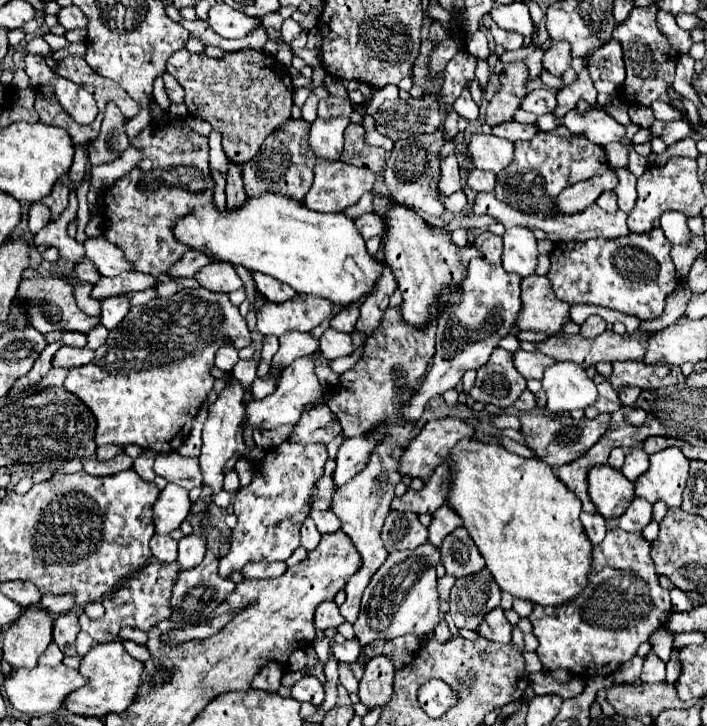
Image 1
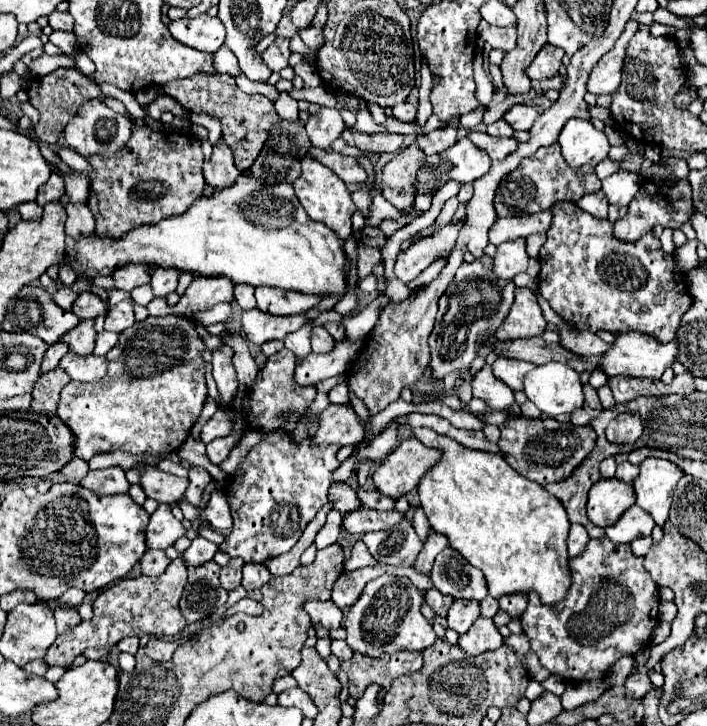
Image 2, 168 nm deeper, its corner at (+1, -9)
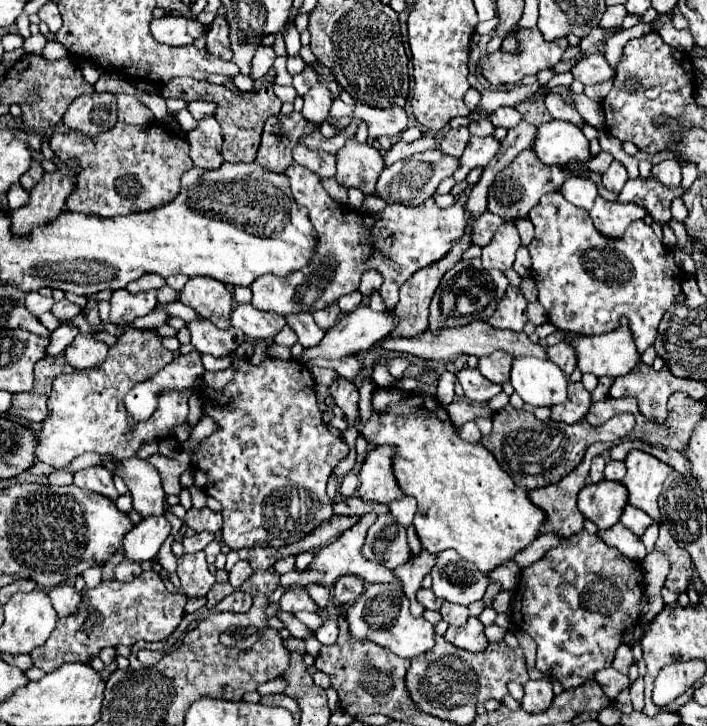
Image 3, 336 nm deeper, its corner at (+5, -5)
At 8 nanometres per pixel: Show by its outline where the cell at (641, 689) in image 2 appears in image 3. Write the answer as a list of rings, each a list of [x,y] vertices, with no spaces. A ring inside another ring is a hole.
[[[608,667],[608,669],[598,671],[594,679],[602,685],[604,693],[606,693],[610,699],[616,699],[616,697],[618,697],[618,693],[620,693],[622,689],[630,687],[630,679],[628,679],[628,675],[624,675],[624,673],[620,673],[620,671],[616,671],[614,667]]]

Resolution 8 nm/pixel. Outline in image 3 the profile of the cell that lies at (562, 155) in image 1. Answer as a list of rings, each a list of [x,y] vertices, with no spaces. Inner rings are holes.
[[[526,149],[524,153],[520,153],[510,167],[506,167],[504,171],[500,171],[494,179],[494,183],[488,189],[488,211],[496,213],[504,219],[510,217],[528,217],[530,209],[538,205],[540,197],[544,193],[550,191],[560,191],[560,185],[570,179],[570,177],[580,177],[582,171],[586,171],[584,163],[570,163],[566,167],[560,165],[544,165],[536,153],[532,153],[532,149]]]

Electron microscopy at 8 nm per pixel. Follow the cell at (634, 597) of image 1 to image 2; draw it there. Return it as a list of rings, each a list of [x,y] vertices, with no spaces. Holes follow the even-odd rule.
[[[608,537],[590,539],[584,553],[572,557],[568,565],[572,569],[568,595],[554,605],[544,605],[536,593],[528,593],[528,607],[520,617],[520,623],[524,633],[530,637],[532,651],[552,675],[558,675],[564,681],[604,679],[616,659],[624,655],[636,655],[648,645],[650,633],[658,623],[658,585],[644,569],[642,557],[632,553],[630,545],[616,545],[608,541]]]

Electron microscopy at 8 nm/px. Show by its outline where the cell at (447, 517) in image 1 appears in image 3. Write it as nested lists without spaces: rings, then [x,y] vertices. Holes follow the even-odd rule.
[[[422,549],[420,555],[414,555],[406,565],[394,569],[396,577],[402,581],[402,589],[404,589],[406,597],[408,597],[410,603],[412,603],[412,605],[410,605],[410,611],[412,611],[414,617],[418,617],[418,615],[422,617],[424,611],[426,611],[426,609],[416,601],[416,591],[420,589],[422,579],[430,573],[432,565],[434,565],[434,555],[430,555],[426,549]]]

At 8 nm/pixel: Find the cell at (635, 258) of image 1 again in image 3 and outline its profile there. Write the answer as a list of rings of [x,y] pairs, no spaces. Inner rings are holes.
[[[558,191],[546,193],[536,209],[530,211],[528,219],[534,223],[536,229],[534,241],[528,245],[528,251],[532,255],[532,277],[538,287],[538,301],[546,309],[548,321],[562,331],[600,335],[616,329],[620,325],[620,319],[626,317],[634,333],[638,351],[644,353],[650,345],[654,345],[662,315],[674,303],[674,297],[682,291],[680,283],[684,271],[676,265],[672,249],[664,247],[662,241],[654,237],[652,227],[644,221],[634,221],[626,229],[624,237],[608,239],[592,225],[588,211],[572,205]]]

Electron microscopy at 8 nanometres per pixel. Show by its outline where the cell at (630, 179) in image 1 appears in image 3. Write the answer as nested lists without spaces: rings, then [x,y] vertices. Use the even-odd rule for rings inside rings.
[[[614,161],[614,163],[608,167],[608,171],[602,175],[602,185],[604,185],[608,191],[612,191],[612,193],[620,193],[626,181],[628,181],[628,173],[626,173],[624,165],[618,163],[618,161]]]

